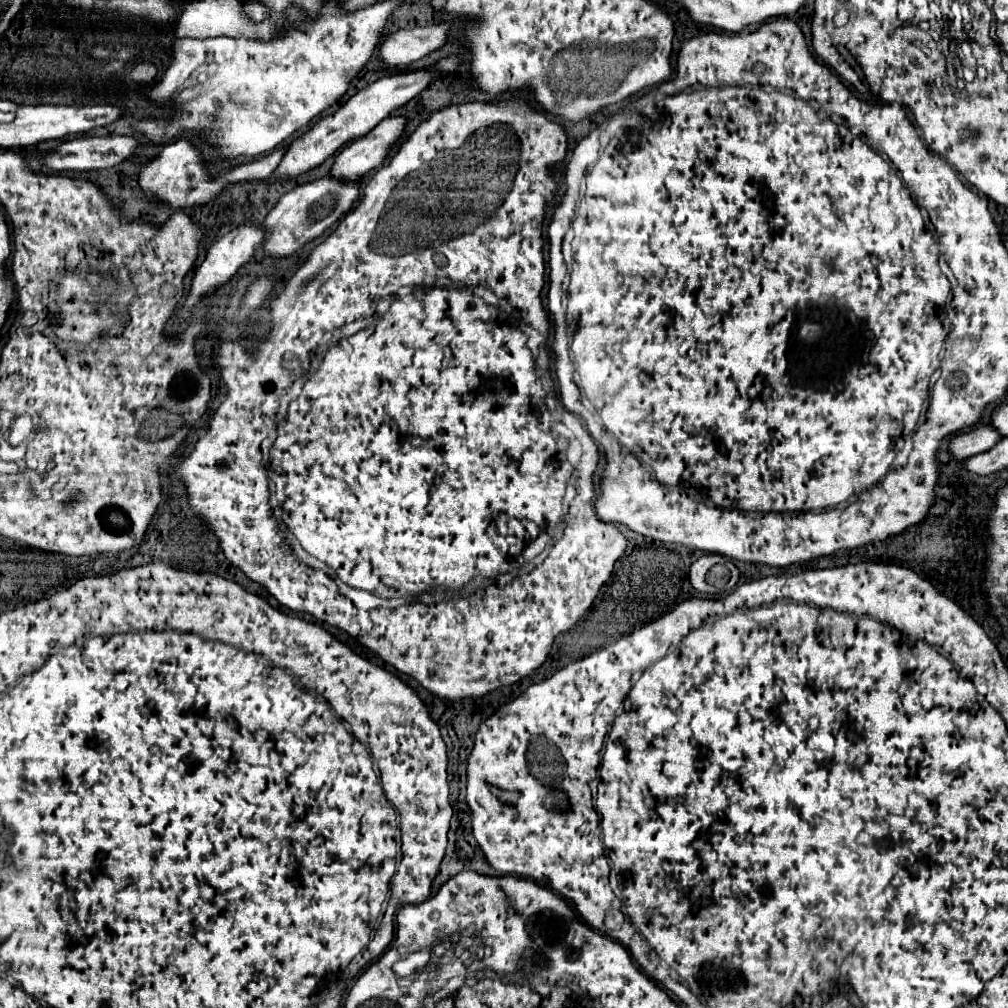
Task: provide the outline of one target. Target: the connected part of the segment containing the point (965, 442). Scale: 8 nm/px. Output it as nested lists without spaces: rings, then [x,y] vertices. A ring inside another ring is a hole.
[[[982,425],[970,433],[962,433],[962,435],[956,435],[952,439],[952,445],[950,445],[950,451],[964,459],[964,457],[972,457],[976,453],[984,453],[984,451],[990,451],[998,441],[1002,439],[1002,435],[990,427],[990,425]]]

